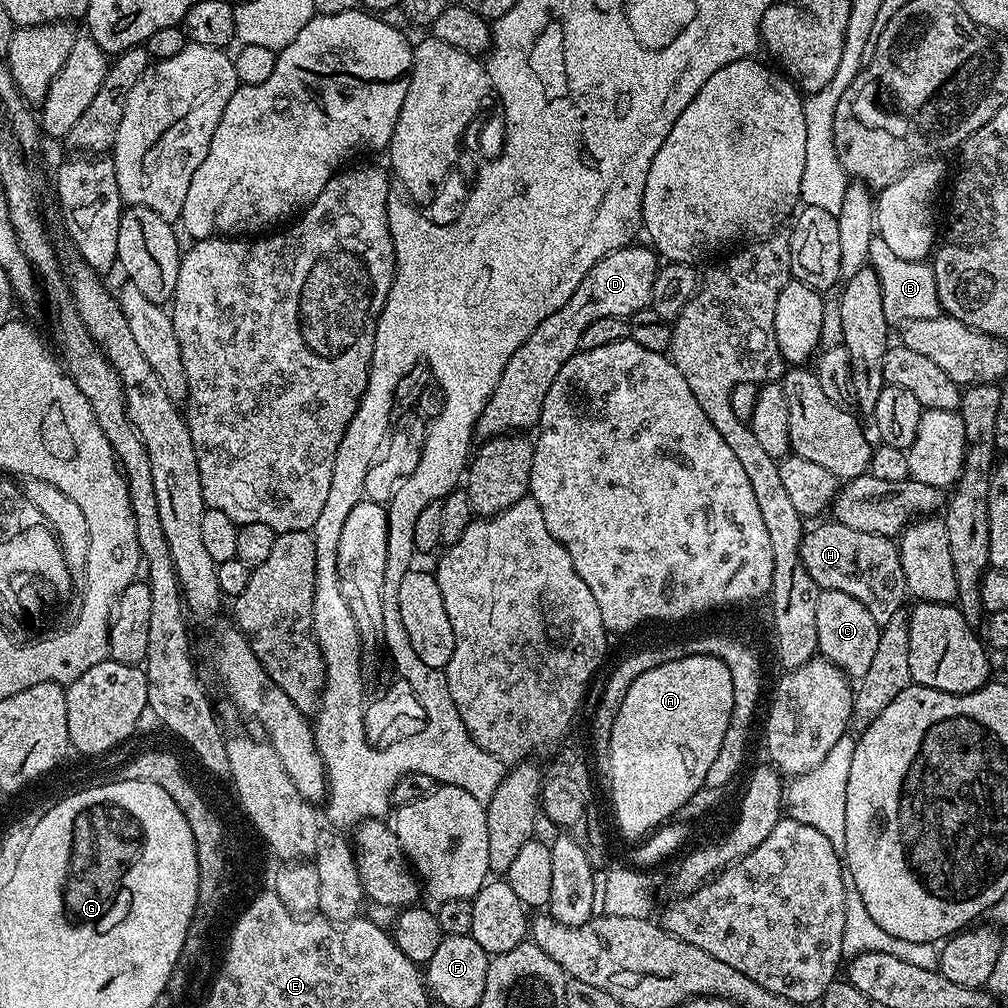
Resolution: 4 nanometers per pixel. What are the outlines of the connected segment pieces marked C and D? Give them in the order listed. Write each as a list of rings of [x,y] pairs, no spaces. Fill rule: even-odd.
[[[838,590],[821,591],[818,598],[818,652],[836,664],[849,678],[859,678],[870,670],[870,660],[878,650],[881,625],[876,624],[869,610],[849,594]]]
[[[636,247],[619,248],[606,254],[606,258],[602,258],[595,264],[586,274],[586,278],[582,278],[582,282],[577,286],[572,297],[558,310],[554,310],[554,314],[550,314],[550,318],[546,318],[546,322],[542,322],[538,330],[534,330],[534,334],[530,334],[530,338],[526,338],[526,342],[514,352],[510,362],[506,364],[506,370],[502,372],[502,378],[498,380],[498,386],[494,388],[494,394],[490,394],[486,402],[480,421],[476,423],[476,432],[479,435],[491,438],[528,430],[524,428],[535,429],[540,422],[540,411],[542,402],[546,398],[546,390],[550,390],[550,382],[558,378],[558,370],[562,370],[566,361],[574,353],[581,351],[580,343],[586,326],[590,326],[590,322],[598,322],[598,318],[610,318],[611,316],[631,318],[636,312],[651,305],[654,280],[658,271],[658,263],[656,264],[658,256],[651,247]]]

